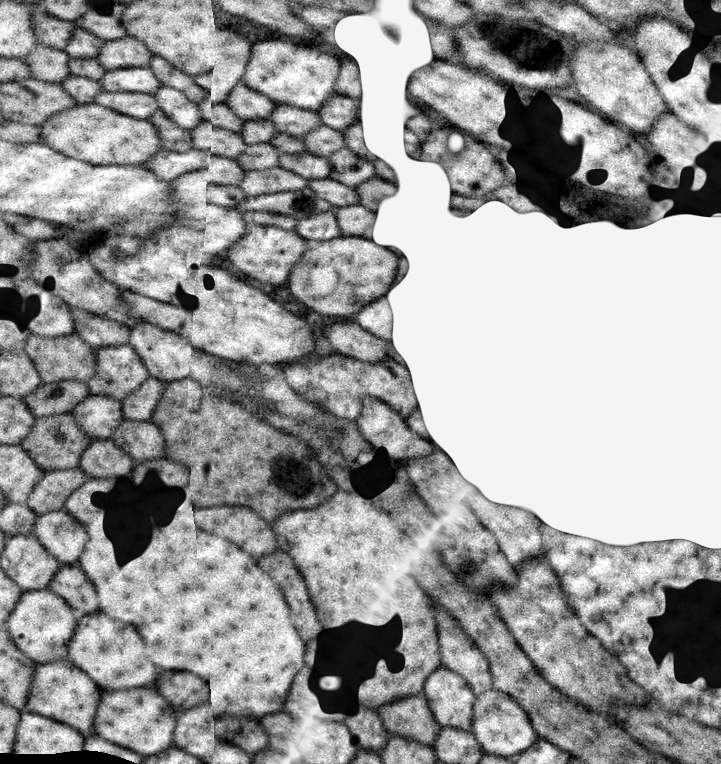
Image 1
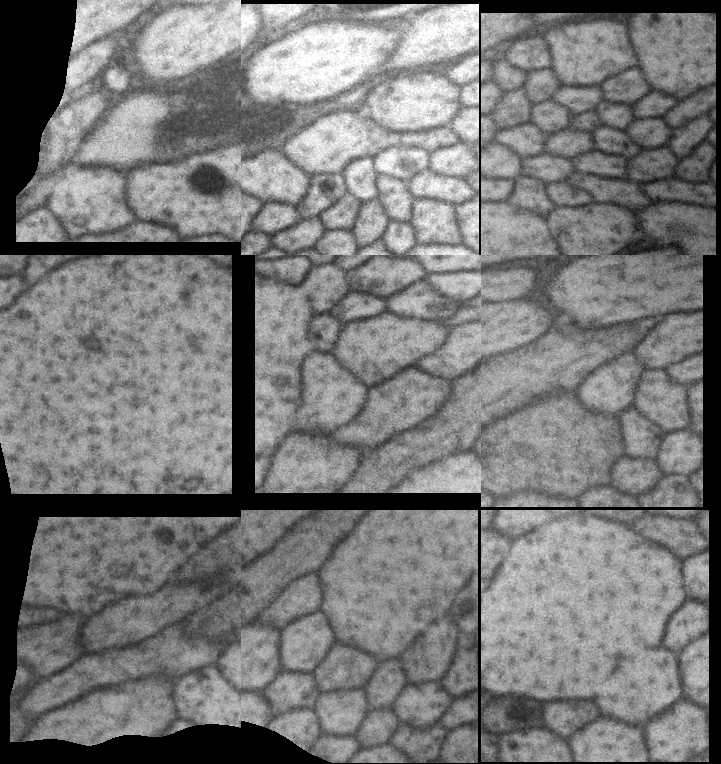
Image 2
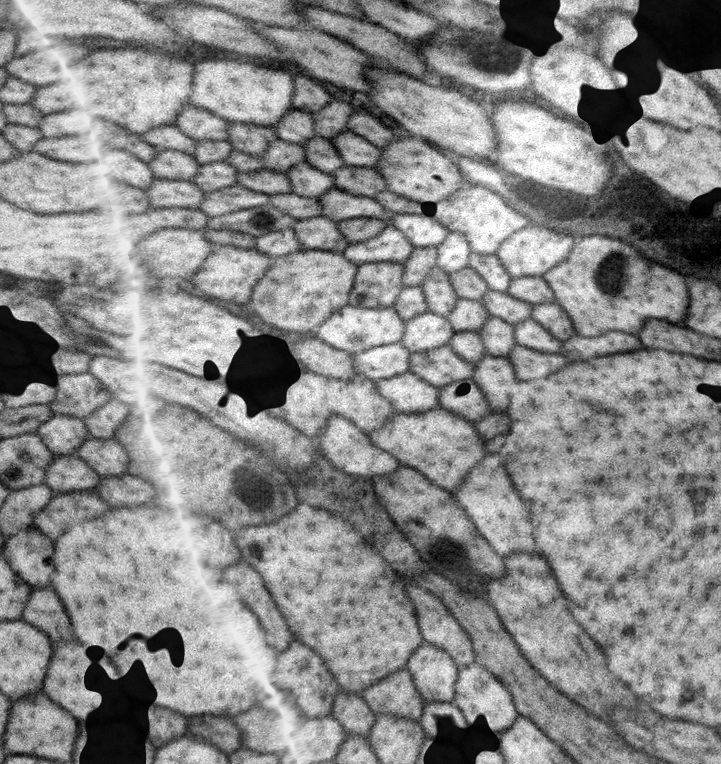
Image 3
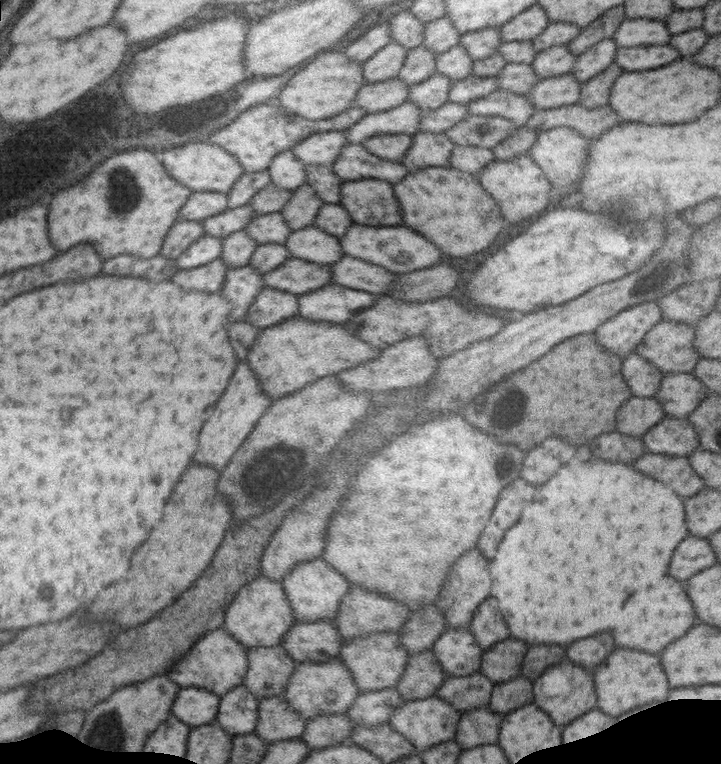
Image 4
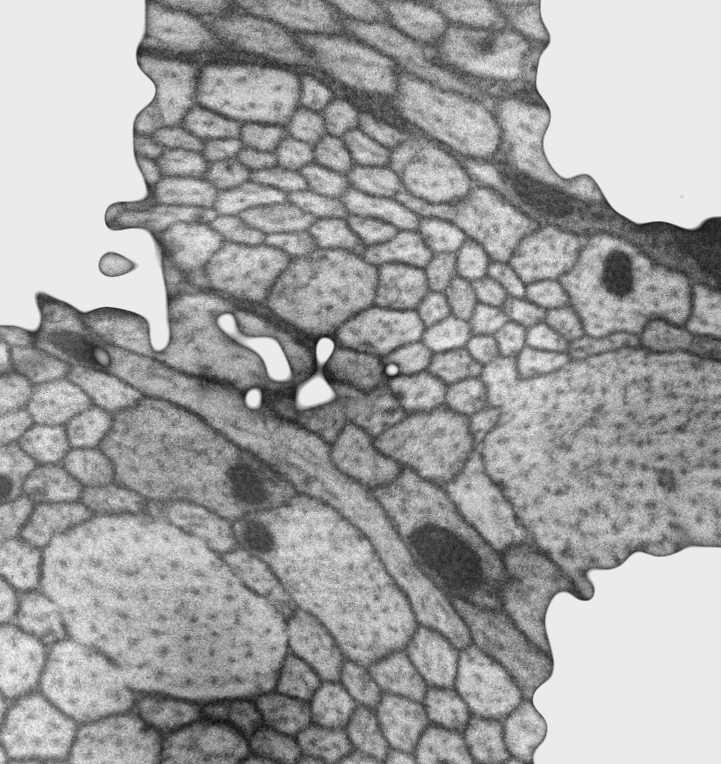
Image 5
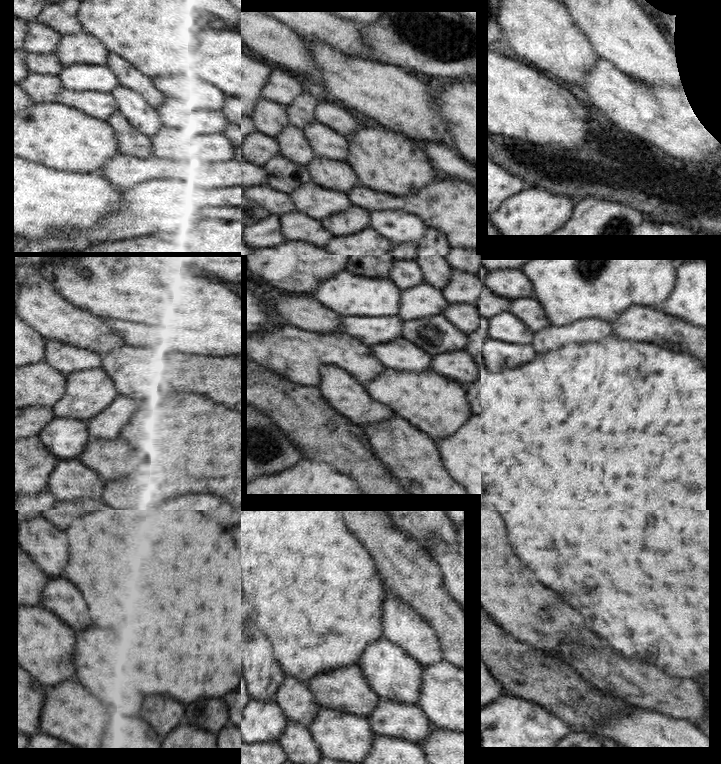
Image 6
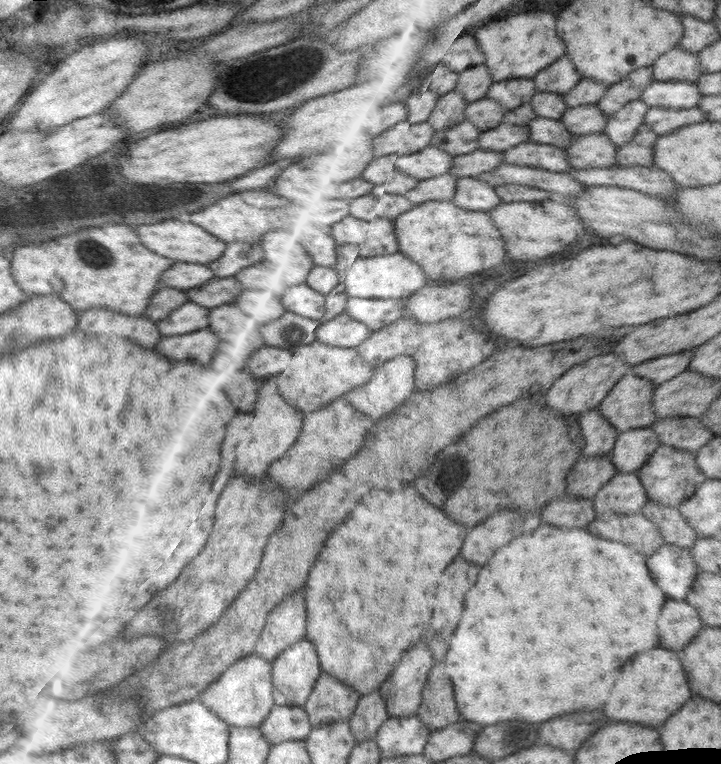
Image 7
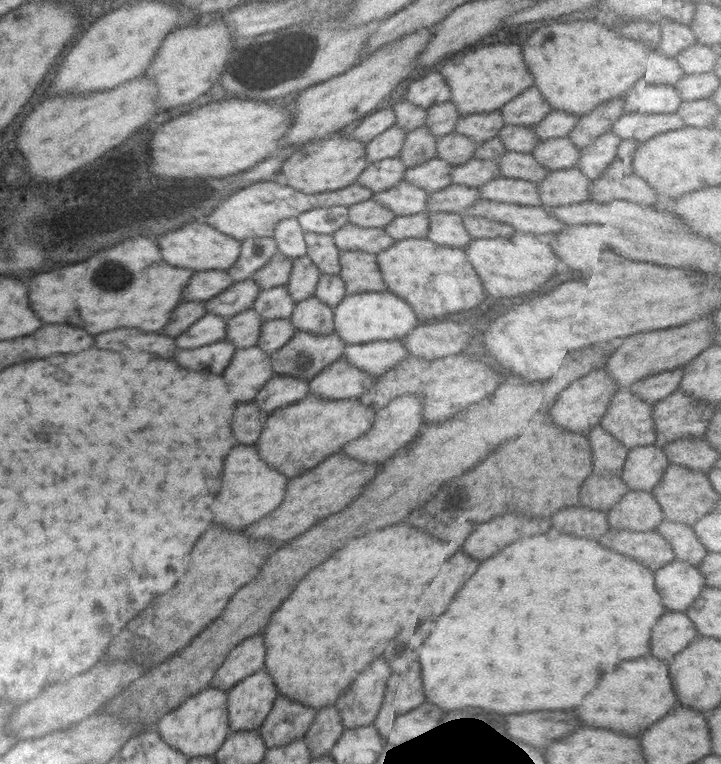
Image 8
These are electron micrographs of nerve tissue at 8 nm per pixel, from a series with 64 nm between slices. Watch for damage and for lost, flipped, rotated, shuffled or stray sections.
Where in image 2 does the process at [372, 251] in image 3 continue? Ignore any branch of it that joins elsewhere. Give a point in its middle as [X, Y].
[426, 184]

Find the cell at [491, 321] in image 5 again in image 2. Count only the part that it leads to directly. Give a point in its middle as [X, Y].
[340, 244]

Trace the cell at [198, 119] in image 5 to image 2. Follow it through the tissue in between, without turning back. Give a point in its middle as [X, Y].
[628, 87]

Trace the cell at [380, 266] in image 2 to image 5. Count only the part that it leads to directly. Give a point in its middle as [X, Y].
[456, 366]

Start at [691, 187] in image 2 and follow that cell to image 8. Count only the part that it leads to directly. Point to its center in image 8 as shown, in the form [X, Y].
[635, 189]

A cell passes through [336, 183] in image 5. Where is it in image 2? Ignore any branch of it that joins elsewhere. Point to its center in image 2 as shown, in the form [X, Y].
[526, 140]

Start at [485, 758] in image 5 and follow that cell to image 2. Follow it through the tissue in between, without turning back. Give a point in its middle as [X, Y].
[250, 717]

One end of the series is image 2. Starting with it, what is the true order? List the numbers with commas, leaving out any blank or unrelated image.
2, 8, 7, 6, 1, 3, 4, 5

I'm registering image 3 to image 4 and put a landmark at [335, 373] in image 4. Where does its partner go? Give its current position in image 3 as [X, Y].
[406, 467]

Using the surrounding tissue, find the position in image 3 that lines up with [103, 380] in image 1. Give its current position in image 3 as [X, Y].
[69, 405]

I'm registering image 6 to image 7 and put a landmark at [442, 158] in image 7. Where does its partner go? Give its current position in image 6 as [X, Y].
[293, 194]

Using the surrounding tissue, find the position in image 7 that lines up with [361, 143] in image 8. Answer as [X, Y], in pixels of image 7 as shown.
[374, 134]

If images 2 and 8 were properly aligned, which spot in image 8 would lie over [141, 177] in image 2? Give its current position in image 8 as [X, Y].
[47, 278]

